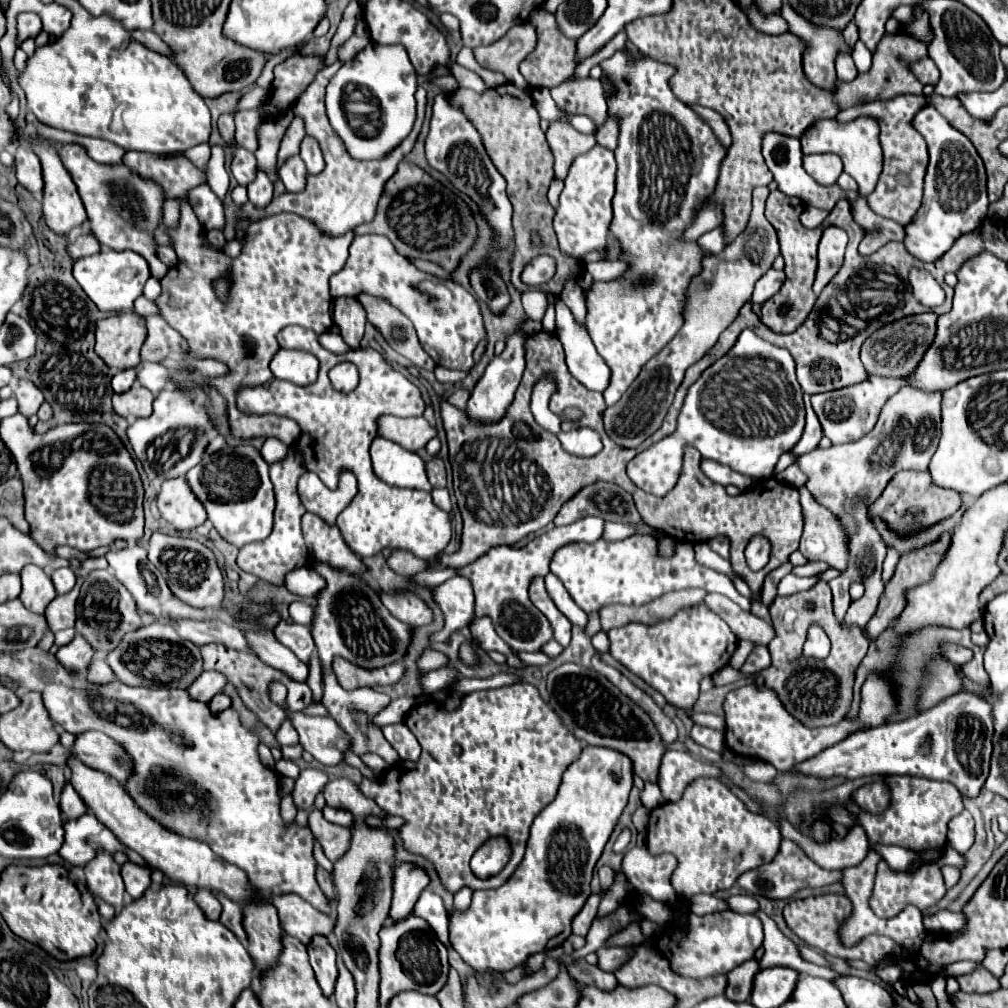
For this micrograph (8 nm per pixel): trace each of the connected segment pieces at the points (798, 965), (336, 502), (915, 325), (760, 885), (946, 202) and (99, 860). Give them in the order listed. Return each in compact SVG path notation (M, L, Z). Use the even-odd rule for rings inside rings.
M757 909L753 915L757 915L763 923L763 931L765 931L765 941L763 941L763 947L765 947L765 955L761 959L761 969L767 969L767 967L793 967L797 969L799 973L803 975L819 975L827 981L835 981L837 977L841 977L837 971L829 969L829 967L819 967L815 963L809 963L801 957L797 945L785 937L777 923L765 915L761 909Z
M349 471L341 473L341 481L335 491L327 489L315 473L305 473L299 479L299 495L305 509L325 519L327 525L335 525L337 515L347 507L347 501L351 501L355 493L357 493L357 479Z
M935 313L909 315L909 317L903 317L899 321L893 321L889 325L881 327L863 343L861 361L863 361L865 369L877 377L907 379L917 369L917 365L921 363L925 349L929 349L929 345L933 343L935 327L937 327L937 315Z
M785 839L781 843L781 849L779 853L775 855L775 859L767 865L761 865L759 869L753 869L753 871L747 871L739 877L737 885L751 893L751 895L765 895L769 899L789 899L791 895L795 895L797 891L801 889L807 889L807 887L825 887L825 885L833 885L837 881L843 879L843 873L841 871L827 871L827 869L821 869L815 861L811 861L805 851L795 843L795 841L789 841Z
M925 105L917 115L913 125L925 137L929 147L929 169L925 175L925 195L913 221L905 227L905 247L917 259L931 263L951 249L957 237L973 231L987 217L987 187L985 187L985 167L973 147L973 143L953 129L945 117L941 117L933 105ZM941 159L941 169L939 169Z
M99 853L87 863L87 887L105 903L113 907L123 907L125 885L121 879L121 867L113 861L109 853Z

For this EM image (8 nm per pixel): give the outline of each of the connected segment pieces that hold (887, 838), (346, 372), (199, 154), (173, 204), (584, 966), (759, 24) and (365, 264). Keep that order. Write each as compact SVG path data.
M887 777L887 785L891 787L891 805L883 813L867 813L857 805L849 803L849 811L859 817L859 825L869 835L869 845L885 843L885 845L903 845L907 849L929 849L943 847L947 841L947 823L959 815L963 807L961 793L957 787L945 781L931 781L921 777Z
M342 362L335 365L329 371L331 383L337 391L349 393L359 385L359 373L357 367L350 362Z
M208 143L197 145L187 151L165 154L167 157L183 155L187 157L194 165L204 170L211 157L211 148Z
M167 199L163 205L163 225L167 229L179 227L179 209L181 209L181 199Z
M585 959L571 961L565 969L581 985L593 985L593 987L599 987L599 989L615 989L615 985L617 985L617 979L615 979L613 973L601 971L599 967L589 965Z
M755 5L748 7L748 12L745 12L753 27L757 27L763 33L775 33L781 35L787 31L787 25L783 21L783 17L778 14L763 15Z
M357 235L349 247L349 259L345 263L345 267L335 273L331 277L331 295L333 297L341 297L341 295L351 295L357 297L361 293L379 297L389 301L395 309L399 309L405 317L409 317L409 321L413 323L419 343L425 349L425 353L441 367L447 369L461 369L461 371L471 371L473 367L473 349L477 347L477 343L485 337L485 327L483 327L483 319L481 319L481 311L479 311L479 303L475 301L475 297L463 289L459 283L451 281L451 279L439 279L431 273L425 273L421 269L417 269L407 257L399 255L393 247L393 243L383 237L383 235Z

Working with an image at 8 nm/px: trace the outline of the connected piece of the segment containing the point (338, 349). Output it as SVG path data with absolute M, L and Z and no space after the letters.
M325 332L319 336L319 342L325 349L335 354L343 354L350 349L340 334Z

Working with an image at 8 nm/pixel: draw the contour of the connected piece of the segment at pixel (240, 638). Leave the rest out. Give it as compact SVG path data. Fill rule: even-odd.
M177 621L173 625L181 637L191 639L195 645L205 645L205 643L217 641L217 643L229 645L233 649L253 653L253 649L249 649L249 645L245 641L245 635L237 627L225 625L221 621Z

